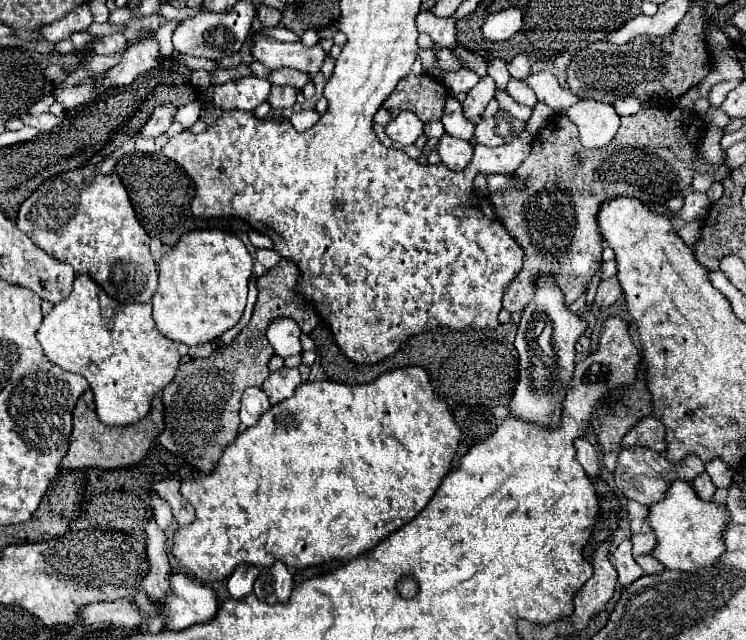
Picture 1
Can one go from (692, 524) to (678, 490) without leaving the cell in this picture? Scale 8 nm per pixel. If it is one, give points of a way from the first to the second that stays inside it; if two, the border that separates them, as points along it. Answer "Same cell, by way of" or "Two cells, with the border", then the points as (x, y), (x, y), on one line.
Same cell, by way of (689, 507)

